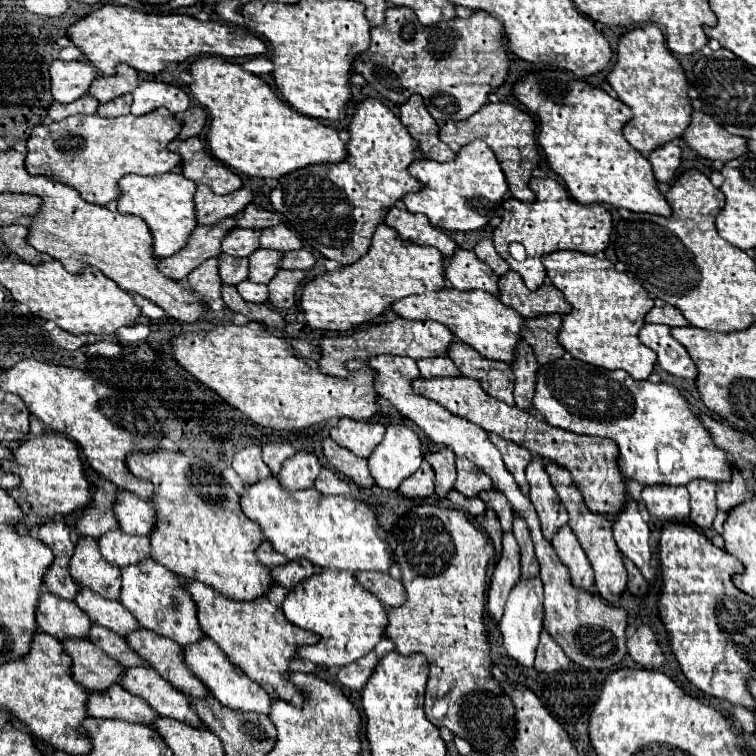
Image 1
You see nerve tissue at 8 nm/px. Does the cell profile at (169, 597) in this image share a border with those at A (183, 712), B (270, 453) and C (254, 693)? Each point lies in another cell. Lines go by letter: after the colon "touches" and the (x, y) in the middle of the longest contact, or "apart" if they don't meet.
A: apart
B: apart
C: touches (193, 642)

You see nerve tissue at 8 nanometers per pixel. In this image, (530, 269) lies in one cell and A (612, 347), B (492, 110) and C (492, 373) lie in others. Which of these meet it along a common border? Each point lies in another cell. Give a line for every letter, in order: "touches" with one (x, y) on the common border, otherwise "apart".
A: touches (559, 250)
B: touches (530, 190)
C: apart

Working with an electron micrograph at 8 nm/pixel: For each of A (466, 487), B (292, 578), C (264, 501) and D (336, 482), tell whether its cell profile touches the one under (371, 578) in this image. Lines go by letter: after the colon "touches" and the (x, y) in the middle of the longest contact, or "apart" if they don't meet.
A: apart
B: apart
C: touches (371, 570)
D: apart

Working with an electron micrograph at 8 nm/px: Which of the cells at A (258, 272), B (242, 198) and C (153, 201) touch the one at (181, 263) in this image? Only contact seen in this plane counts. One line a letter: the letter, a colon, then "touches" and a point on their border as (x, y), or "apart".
A: apart
B: touches (216, 222)
C: touches (181, 248)

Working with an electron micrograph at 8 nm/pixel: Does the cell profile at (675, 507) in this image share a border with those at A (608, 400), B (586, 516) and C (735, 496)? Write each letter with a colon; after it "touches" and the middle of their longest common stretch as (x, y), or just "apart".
A: touches (664, 485)
B: apart
C: apart

